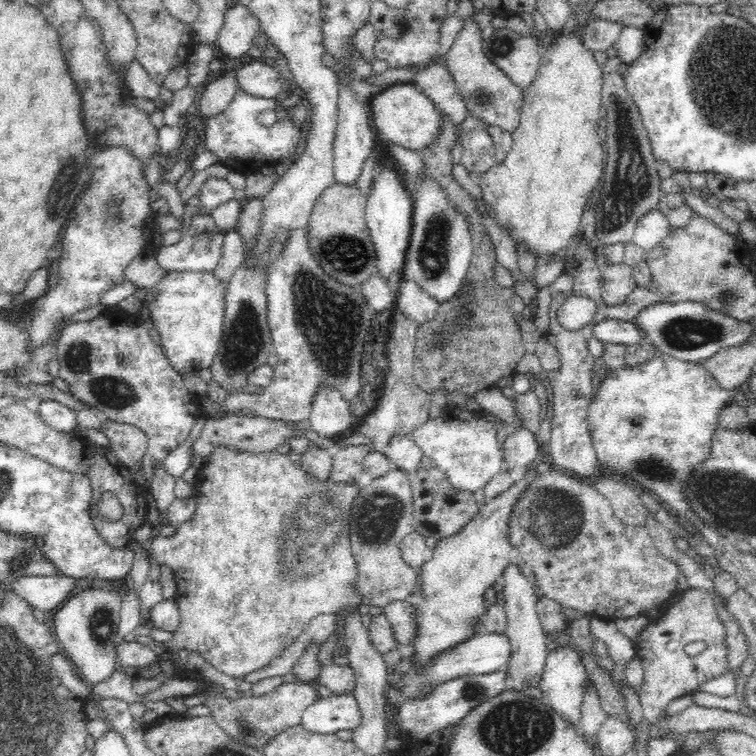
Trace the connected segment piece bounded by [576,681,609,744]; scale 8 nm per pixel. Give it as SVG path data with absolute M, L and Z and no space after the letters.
M592 683L592 688L586 687L584 696L583 696L583 702L580 706L580 711L582 711L582 716L579 720L579 723L576 725L576 731L582 735L584 738L588 739L590 743L595 744L597 734L600 728L600 725L609 717L606 712L602 709L602 706L600 705L600 697L598 697L598 694L596 693L596 689L594 687L594 684Z

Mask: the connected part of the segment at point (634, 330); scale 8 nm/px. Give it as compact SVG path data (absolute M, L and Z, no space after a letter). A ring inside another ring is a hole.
M604 320L594 326L594 336L602 343L638 344L644 340L644 333L632 321Z

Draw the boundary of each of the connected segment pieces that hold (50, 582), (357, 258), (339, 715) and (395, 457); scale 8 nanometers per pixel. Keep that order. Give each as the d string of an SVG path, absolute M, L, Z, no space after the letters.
M26 576L12 582L9 590L26 600L29 606L51 614L70 598L75 586L76 580L68 576Z
M336 183L329 186L314 202L309 222L308 245L326 274L345 286L362 284L376 273L376 249L370 239L370 229L365 219L367 196L356 186Z
M352 692L332 694L326 698L318 698L314 704L306 707L301 718L304 730L314 734L335 734L340 730L356 730L361 723L361 712L359 704Z
M411 434L406 436L394 436L392 442L384 448L384 454L396 464L396 468L409 473L416 473L423 452L415 444Z

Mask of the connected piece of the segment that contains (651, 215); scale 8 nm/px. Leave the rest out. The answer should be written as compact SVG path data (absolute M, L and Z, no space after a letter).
M659 207L650 209L650 212L638 221L632 241L648 252L660 244L670 228L667 216L660 211Z

